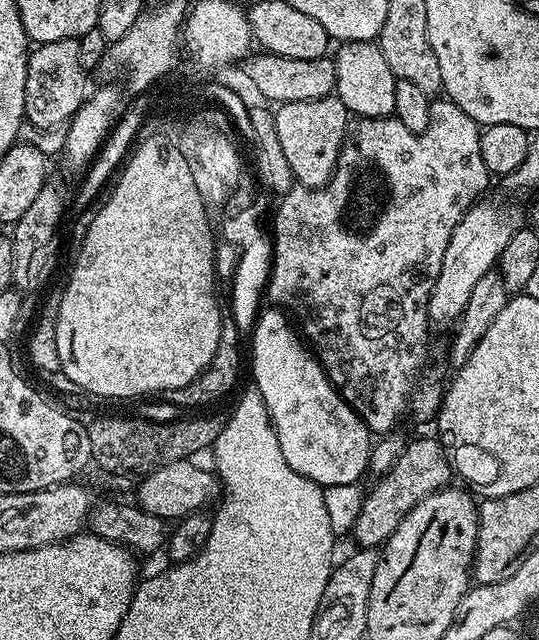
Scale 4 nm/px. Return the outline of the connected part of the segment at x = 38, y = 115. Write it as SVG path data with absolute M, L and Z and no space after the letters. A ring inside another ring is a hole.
M66 39L38 44L27 56L26 122L36 131L54 131L69 124L89 96L87 79L89 73L81 65L79 40Z

